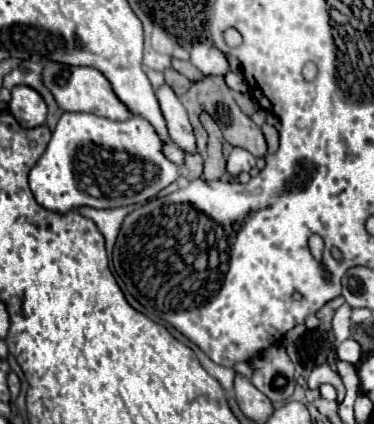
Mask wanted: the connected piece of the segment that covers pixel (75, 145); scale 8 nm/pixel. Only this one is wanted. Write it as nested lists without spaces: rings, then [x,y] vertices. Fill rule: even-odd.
[[[64,113],[28,179],[34,199],[44,209],[64,215],[78,207],[112,209],[146,203],[176,177],[178,167],[162,155],[162,141],[146,119],[112,121],[94,113]]]

